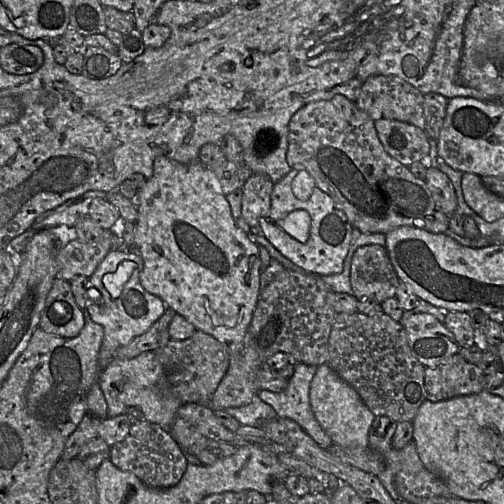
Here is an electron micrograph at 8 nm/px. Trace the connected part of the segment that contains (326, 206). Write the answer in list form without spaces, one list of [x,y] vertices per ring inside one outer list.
[[[292,169],[280,181],[274,184],[271,195],[271,207],[268,215],[260,218],[260,232],[287,259],[305,272],[327,276],[339,274],[343,270],[353,226],[346,215],[338,208],[333,199],[315,186],[308,200],[299,200],[292,192],[292,181],[300,170]]]

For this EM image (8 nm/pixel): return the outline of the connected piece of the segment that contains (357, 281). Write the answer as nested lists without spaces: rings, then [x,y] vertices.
[[[366,245],[356,249],[350,269],[350,284],[358,299],[382,303],[395,297],[400,280],[385,247]]]

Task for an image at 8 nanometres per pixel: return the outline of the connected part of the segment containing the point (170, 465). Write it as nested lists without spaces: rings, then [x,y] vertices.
[[[150,423],[142,437],[127,435],[110,448],[109,459],[121,470],[135,474],[145,485],[152,488],[169,488],[176,485],[183,476],[187,464],[186,454],[170,432]]]

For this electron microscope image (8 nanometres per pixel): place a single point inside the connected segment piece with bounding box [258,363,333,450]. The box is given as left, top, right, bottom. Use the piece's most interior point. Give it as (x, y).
(293, 402)

